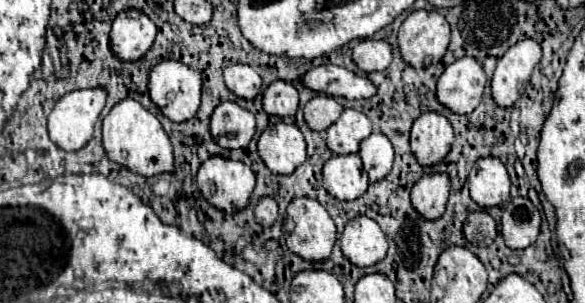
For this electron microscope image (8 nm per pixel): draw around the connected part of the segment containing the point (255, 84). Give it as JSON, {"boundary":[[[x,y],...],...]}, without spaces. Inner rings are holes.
{"boundary":[[[229,65],[225,69],[225,85],[227,89],[243,99],[253,99],[261,91],[261,77],[249,65]]]}

